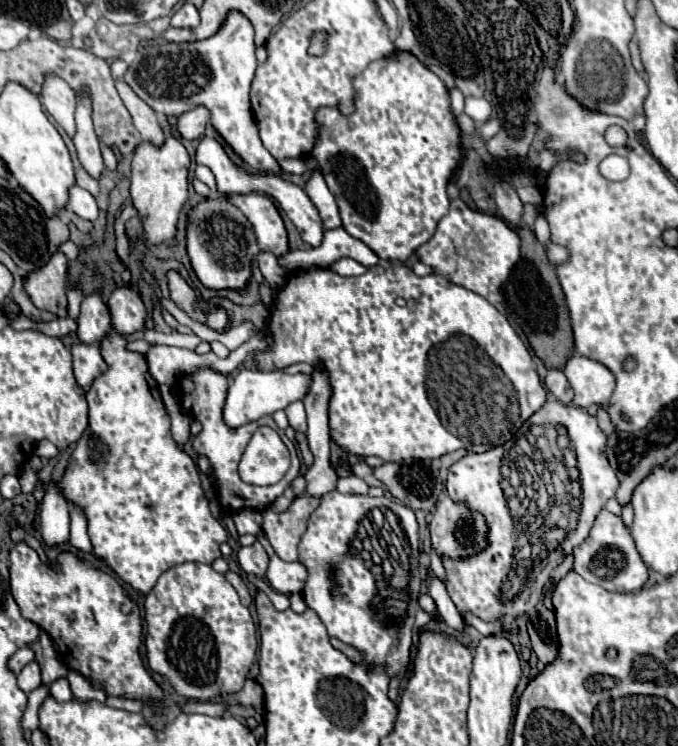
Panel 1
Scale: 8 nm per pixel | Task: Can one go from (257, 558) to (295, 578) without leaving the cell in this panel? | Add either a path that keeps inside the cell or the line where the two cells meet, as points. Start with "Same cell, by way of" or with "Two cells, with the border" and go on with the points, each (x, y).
Two cells, with the border (257, 541), (259, 541), (264, 546), (264, 549), (266, 550), (266, 553), (269, 557), (266, 578)

